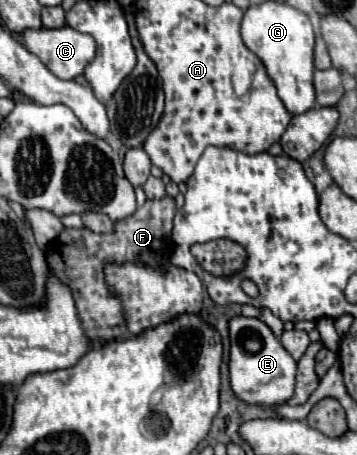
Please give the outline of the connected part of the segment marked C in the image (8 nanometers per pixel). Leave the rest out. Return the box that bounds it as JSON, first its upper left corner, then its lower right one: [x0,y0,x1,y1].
[23,28,95,80]

